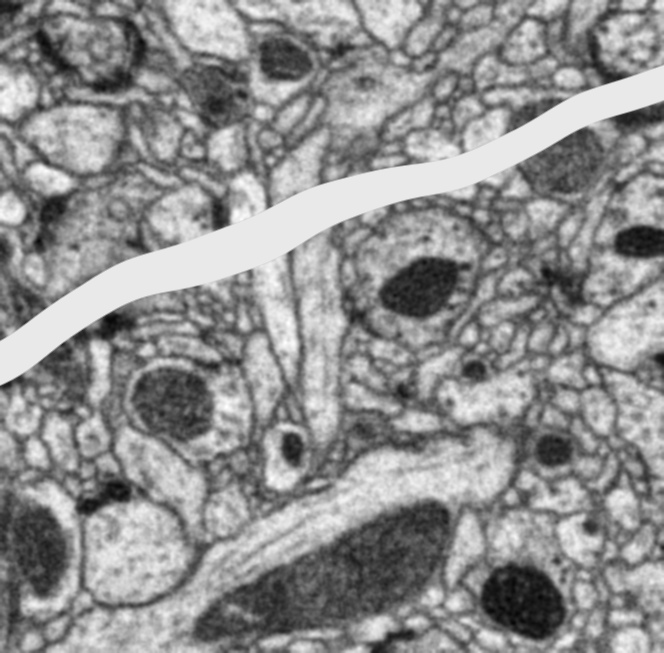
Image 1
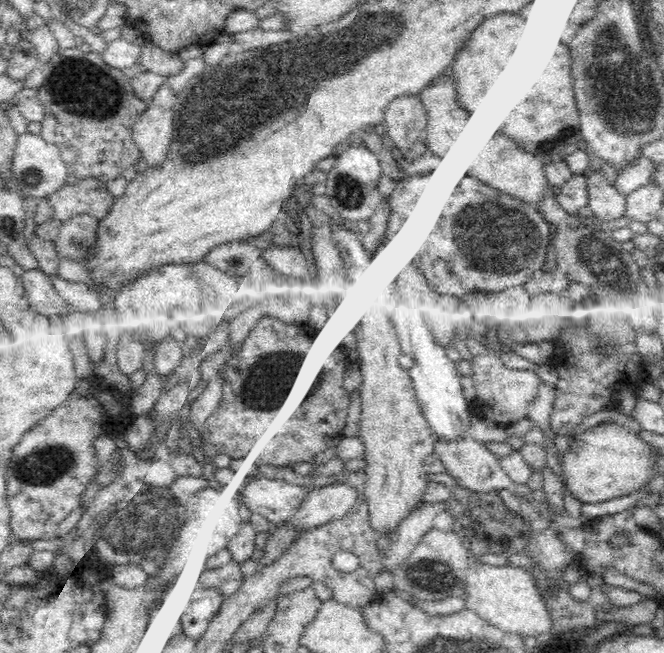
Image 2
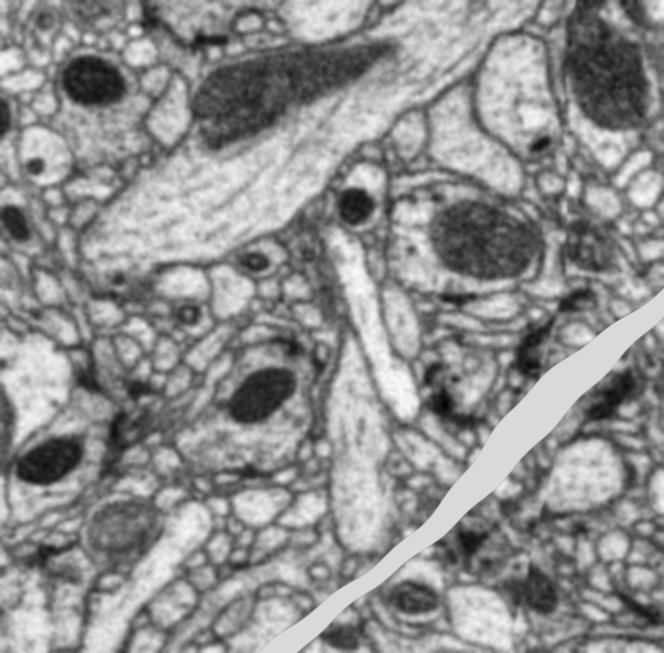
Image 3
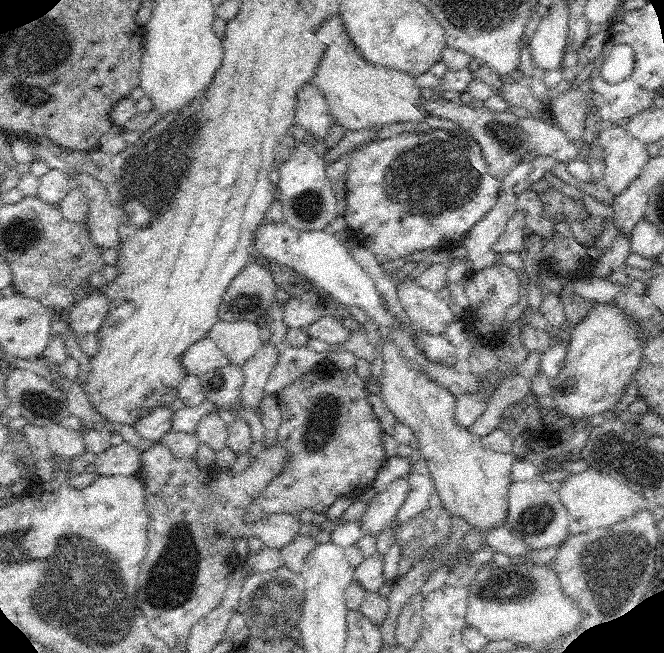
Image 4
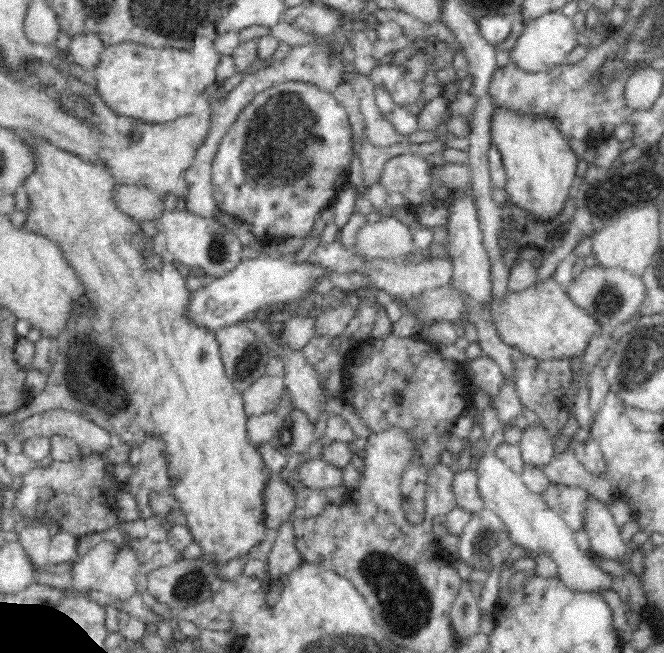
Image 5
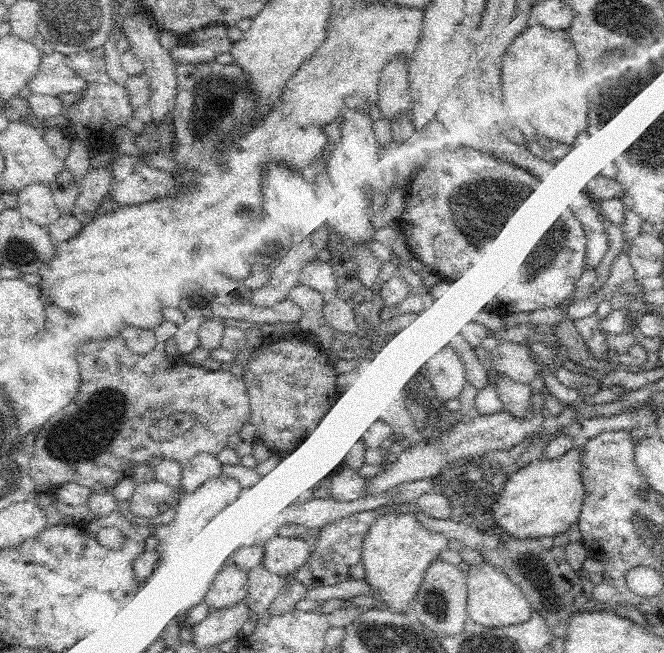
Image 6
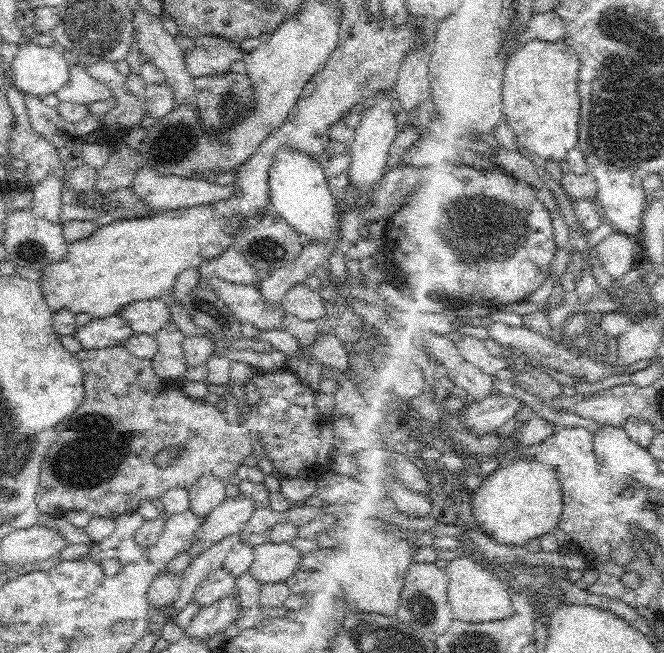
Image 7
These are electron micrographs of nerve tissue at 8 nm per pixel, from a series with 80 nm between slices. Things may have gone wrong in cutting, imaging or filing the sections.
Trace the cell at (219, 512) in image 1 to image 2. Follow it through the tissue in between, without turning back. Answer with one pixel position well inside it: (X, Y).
(406, 119)

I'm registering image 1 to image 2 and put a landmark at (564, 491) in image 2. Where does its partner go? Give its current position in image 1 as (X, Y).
(141, 117)

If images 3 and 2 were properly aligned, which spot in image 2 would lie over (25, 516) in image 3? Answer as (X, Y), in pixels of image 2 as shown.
(31, 524)

